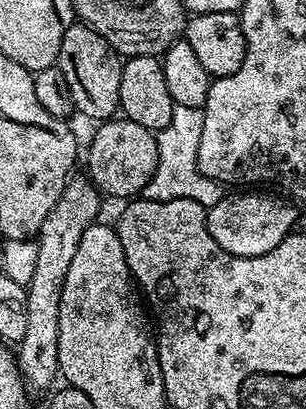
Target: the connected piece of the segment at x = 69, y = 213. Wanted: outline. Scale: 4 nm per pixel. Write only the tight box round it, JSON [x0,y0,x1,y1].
[17,177,101,392]

